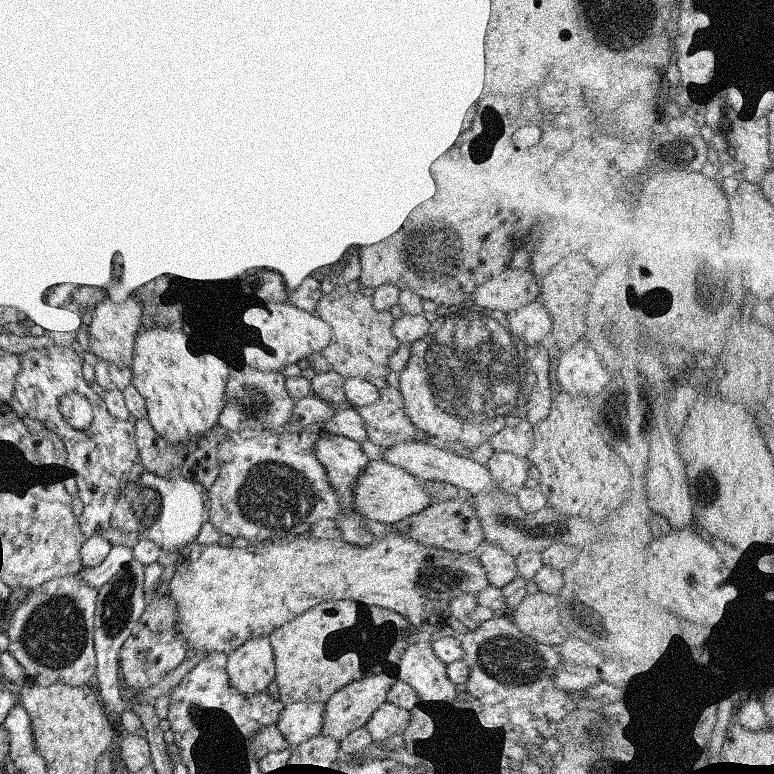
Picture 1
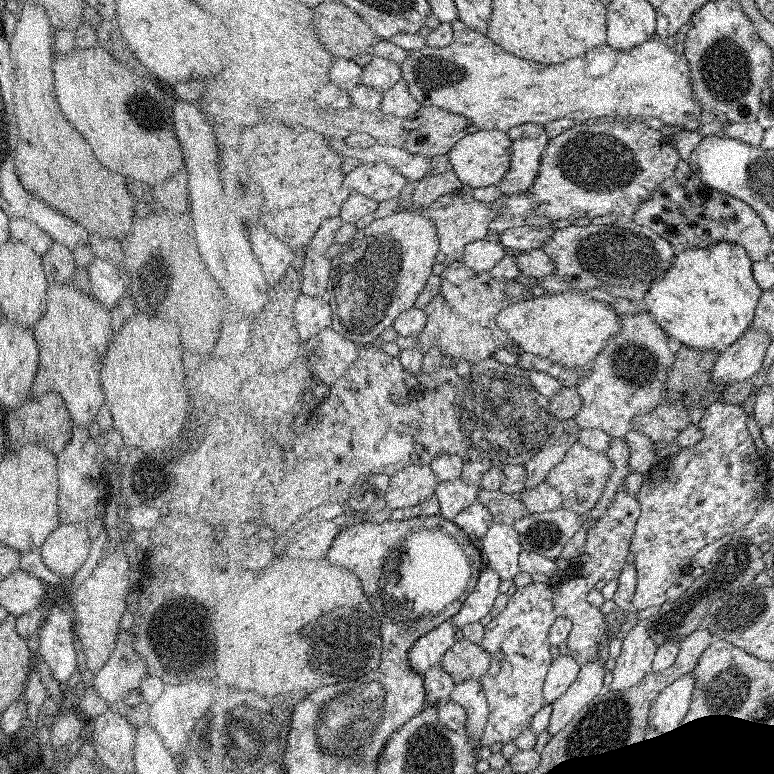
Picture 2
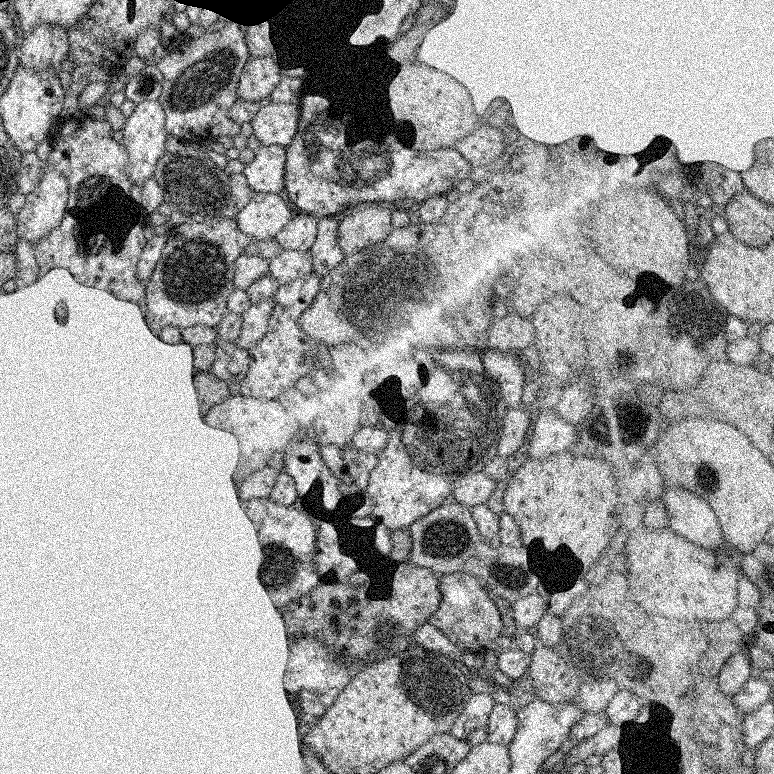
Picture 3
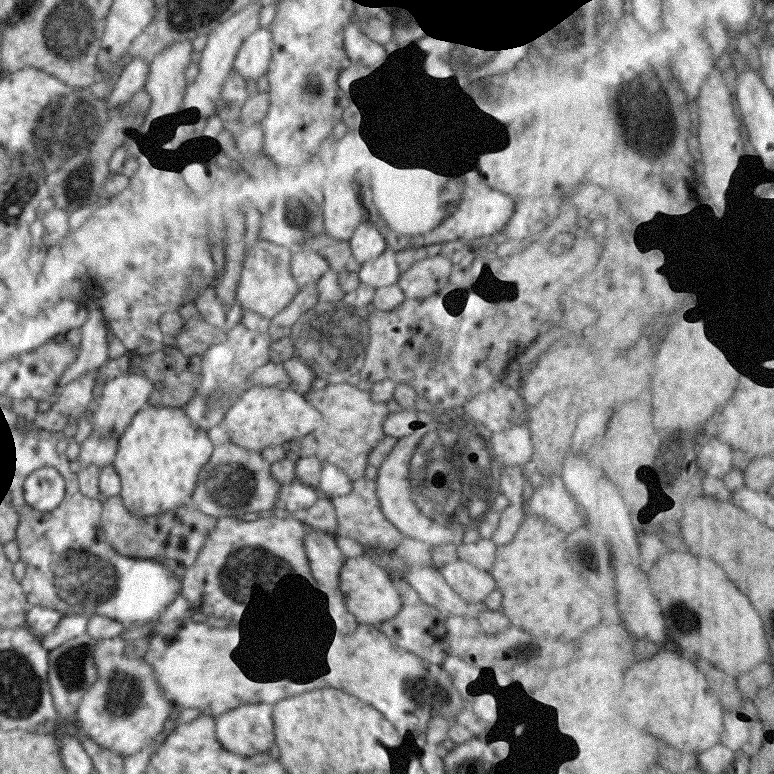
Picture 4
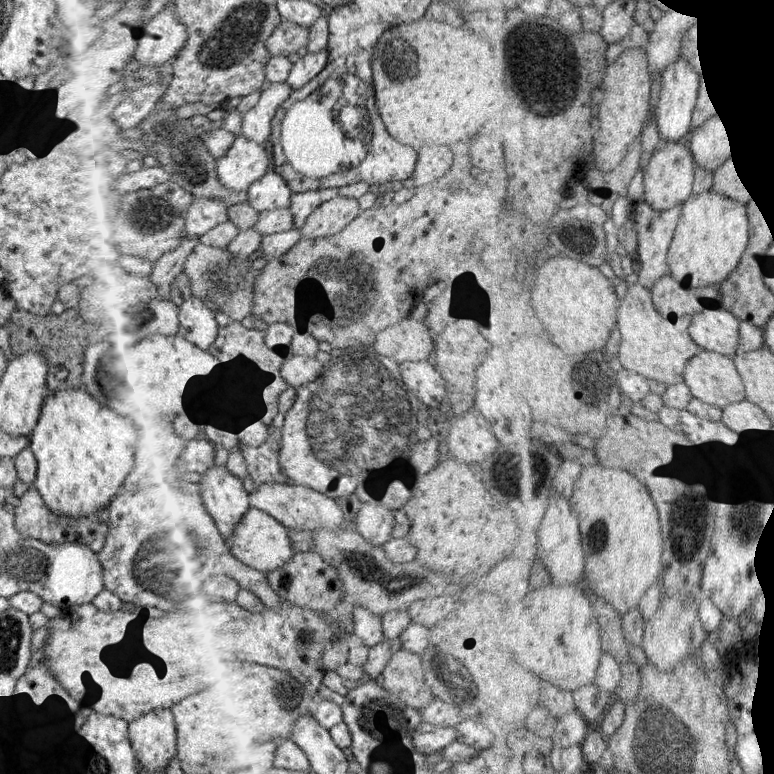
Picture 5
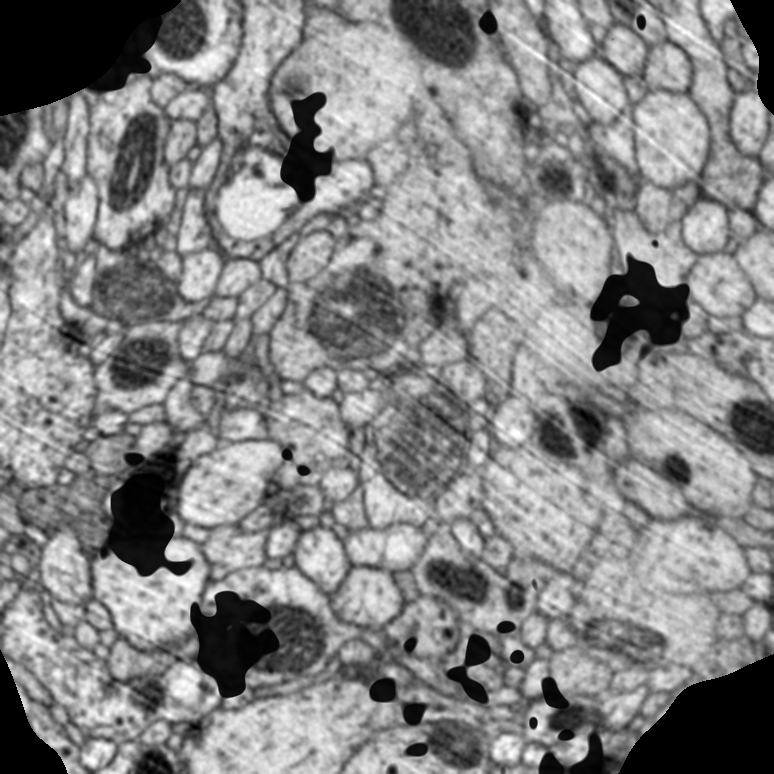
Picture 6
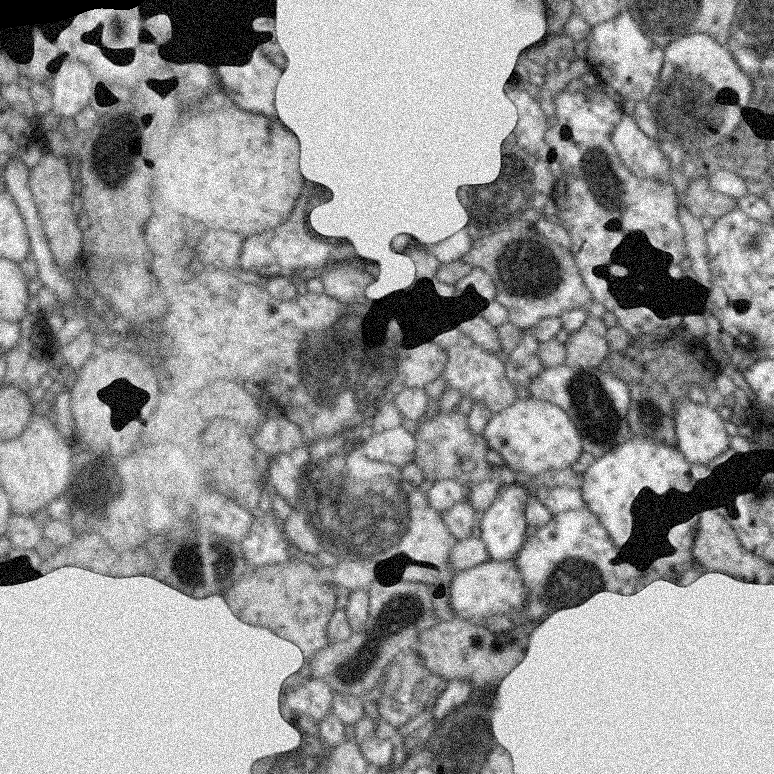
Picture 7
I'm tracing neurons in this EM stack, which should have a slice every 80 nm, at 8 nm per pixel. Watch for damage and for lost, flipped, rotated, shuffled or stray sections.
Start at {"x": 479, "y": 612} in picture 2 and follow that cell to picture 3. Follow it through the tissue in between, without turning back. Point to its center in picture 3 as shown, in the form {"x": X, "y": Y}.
{"x": 266, "y": 174}

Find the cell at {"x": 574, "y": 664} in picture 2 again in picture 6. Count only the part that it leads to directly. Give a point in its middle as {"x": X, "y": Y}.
{"x": 81, "y": 208}

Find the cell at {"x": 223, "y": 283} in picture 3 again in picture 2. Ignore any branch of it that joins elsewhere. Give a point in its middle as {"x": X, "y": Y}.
{"x": 579, "y": 478}

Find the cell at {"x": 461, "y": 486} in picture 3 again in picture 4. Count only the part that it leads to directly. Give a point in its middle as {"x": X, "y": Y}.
{"x": 483, "y": 555}

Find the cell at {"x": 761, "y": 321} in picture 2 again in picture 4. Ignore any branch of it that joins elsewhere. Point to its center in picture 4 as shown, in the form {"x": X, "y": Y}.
{"x": 103, "y": 452}

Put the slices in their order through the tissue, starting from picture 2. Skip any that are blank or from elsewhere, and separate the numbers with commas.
2, 4, 1, 5, 6, 7, 3

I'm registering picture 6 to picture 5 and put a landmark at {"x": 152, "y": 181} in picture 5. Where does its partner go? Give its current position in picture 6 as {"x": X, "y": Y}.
{"x": 124, "y": 337}

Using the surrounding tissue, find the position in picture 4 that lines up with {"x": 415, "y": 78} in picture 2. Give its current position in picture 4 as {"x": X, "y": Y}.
{"x": 453, "y": 693}

